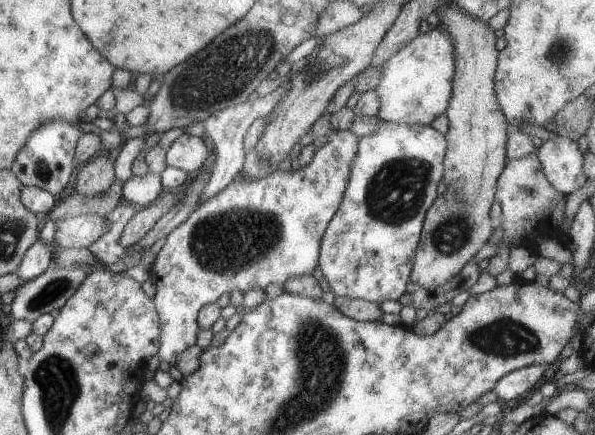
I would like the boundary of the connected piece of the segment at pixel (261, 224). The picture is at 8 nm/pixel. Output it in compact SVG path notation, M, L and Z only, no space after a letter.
M350 130L332 131L327 135L327 142L315 152L313 160L306 166L303 166L303 168L299 168L299 170L292 170L290 168L285 172L278 170L274 174L261 178L261 180L243 180L241 176L235 176L235 180L233 180L229 186L226 186L225 190L213 196L211 200L203 202L199 208L165 238L163 247L159 250L153 265L149 269L151 282L155 284L156 288L156 295L152 300L154 301L159 316L159 330L161 330L161 334L159 334L158 351L160 361L167 361L171 367L176 366L181 353L185 352L187 348L197 342L199 330L197 318L201 308L207 304L216 303L223 294L231 295L233 290L239 290L239 292L245 293L249 288L253 288L253 286L265 291L269 284L284 285L287 278L313 275L315 268L318 266L321 238L323 238L323 234L329 225L329 220L337 214L339 204L341 204L341 200L343 200L343 192L345 192L345 188L347 188L347 180L349 180L349 174L351 174L351 162L353 162L355 154L357 154L357 142L359 142L359 138Z

